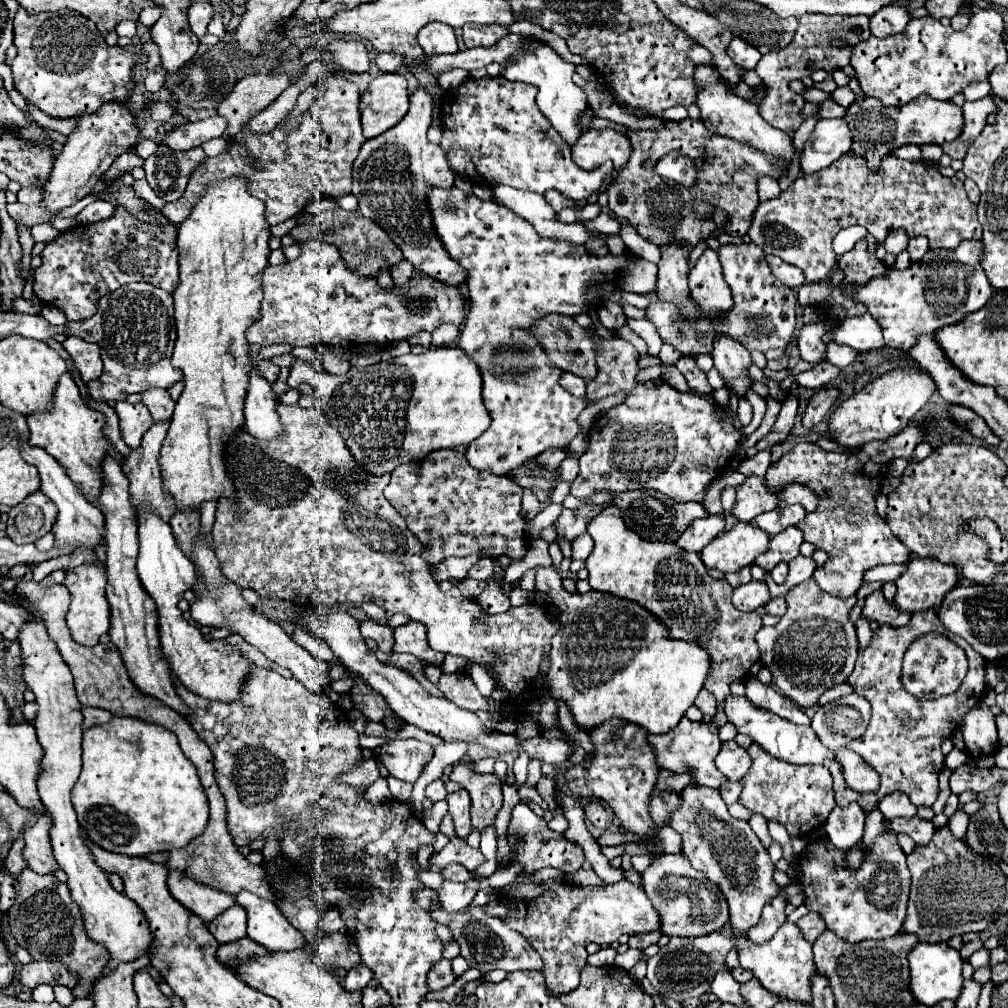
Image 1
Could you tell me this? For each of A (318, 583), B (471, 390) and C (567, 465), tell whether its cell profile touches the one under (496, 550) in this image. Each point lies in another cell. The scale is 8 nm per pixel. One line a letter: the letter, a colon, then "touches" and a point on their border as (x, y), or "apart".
A: touches (405, 521)
B: touches (426, 456)
C: apart

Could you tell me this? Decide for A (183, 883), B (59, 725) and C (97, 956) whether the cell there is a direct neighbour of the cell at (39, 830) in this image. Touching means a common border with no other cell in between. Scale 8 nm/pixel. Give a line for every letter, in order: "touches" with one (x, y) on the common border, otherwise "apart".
A: apart
B: touches (50, 840)
C: touches (38, 873)

